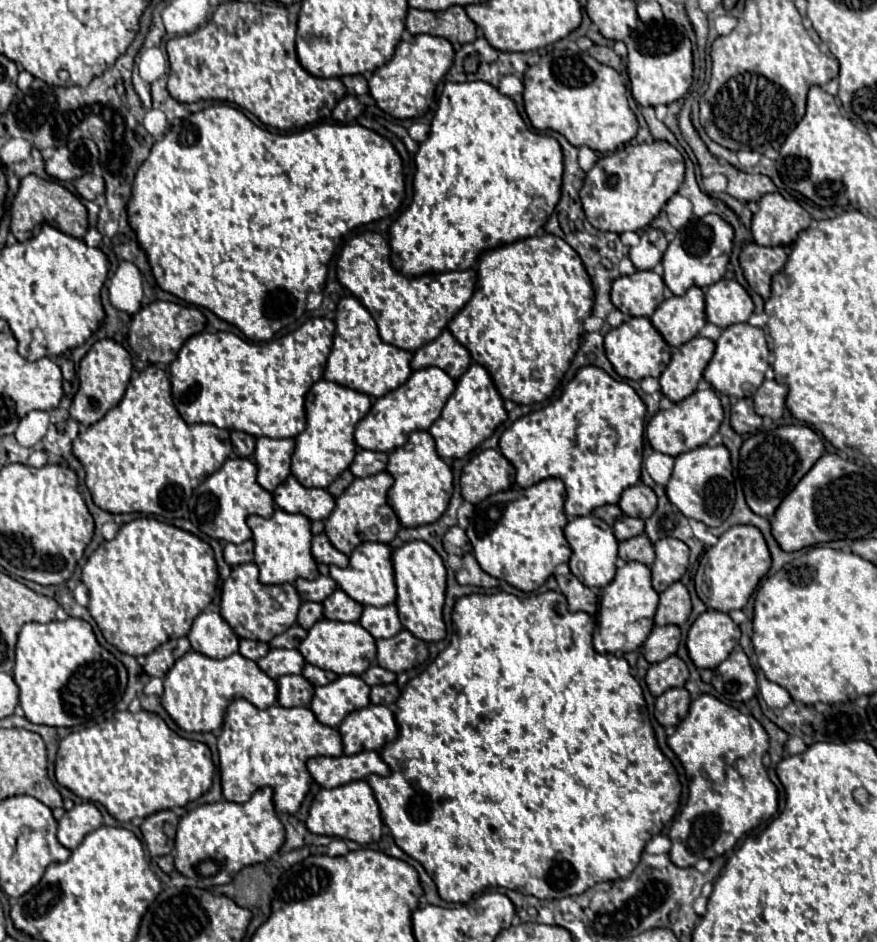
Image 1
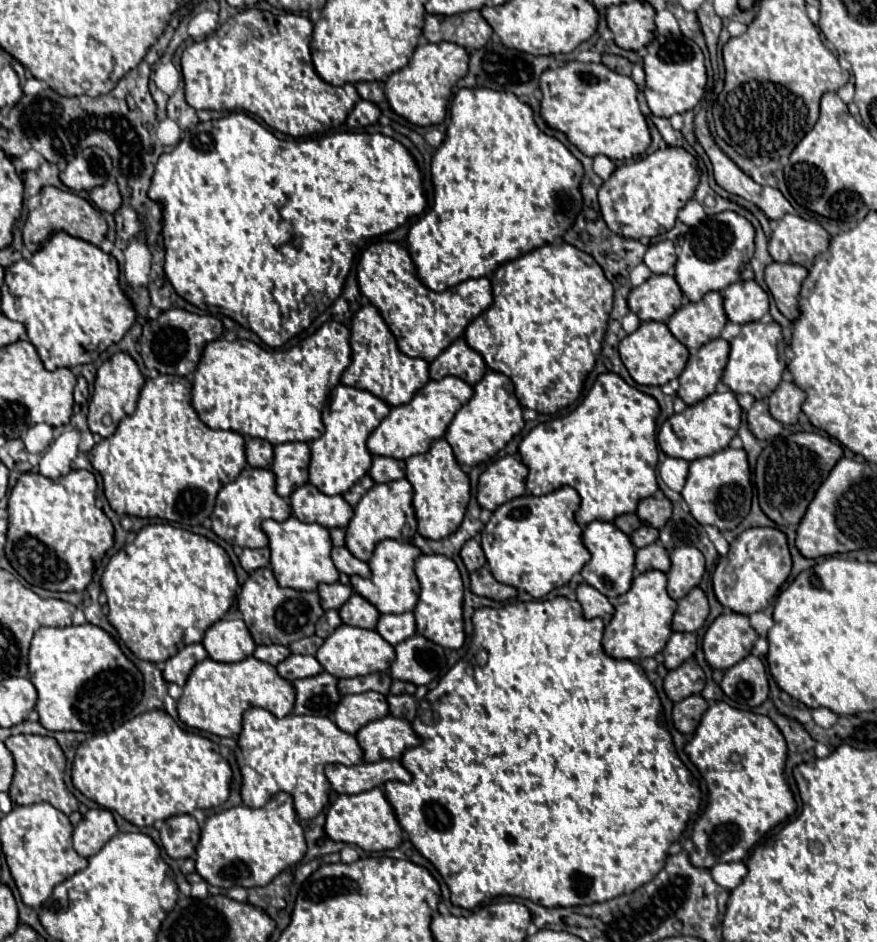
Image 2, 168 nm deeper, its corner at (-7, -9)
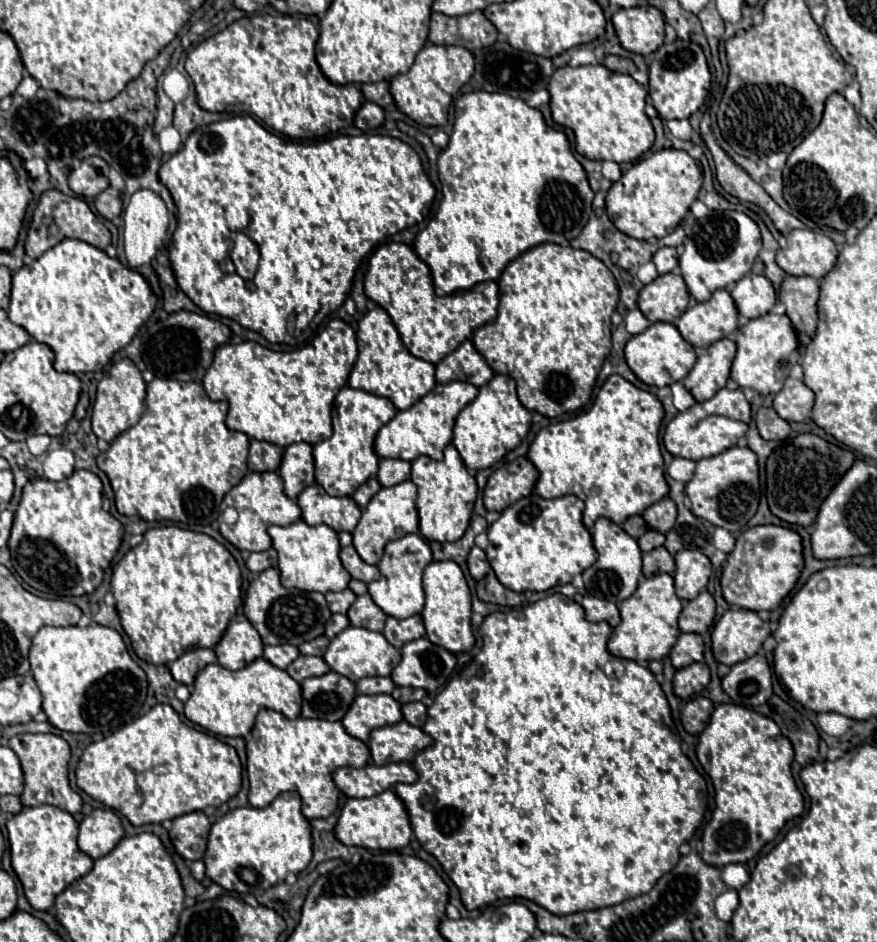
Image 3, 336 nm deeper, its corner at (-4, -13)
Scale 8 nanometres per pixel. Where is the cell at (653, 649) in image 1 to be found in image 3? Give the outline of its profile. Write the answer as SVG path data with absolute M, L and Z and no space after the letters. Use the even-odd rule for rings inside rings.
M680 633L678 641L674 643L674 647L670 651L670 661L676 669L682 669L690 663L702 661L702 653L704 653L704 641L700 635Z

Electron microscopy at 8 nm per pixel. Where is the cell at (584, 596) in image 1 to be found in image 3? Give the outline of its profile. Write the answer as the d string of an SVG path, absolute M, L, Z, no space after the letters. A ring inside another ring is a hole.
M584 595L582 607L586 611L588 621L606 621L610 627L616 627L620 623L618 607L610 601L604 601L604 599L598 599L592 595Z

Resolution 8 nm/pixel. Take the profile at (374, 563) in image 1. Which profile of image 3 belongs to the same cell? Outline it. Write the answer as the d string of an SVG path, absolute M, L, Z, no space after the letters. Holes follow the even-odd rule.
M406 535L402 539L390 541L384 547L384 555L378 563L380 579L368 585L368 593L372 601L390 617L406 619L410 615L418 615L424 607L424 591L422 591L422 571L432 561L432 551L426 539L418 535Z

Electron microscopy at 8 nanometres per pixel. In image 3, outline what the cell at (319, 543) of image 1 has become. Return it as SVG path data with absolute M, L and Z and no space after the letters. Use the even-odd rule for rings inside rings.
M352 545L342 547L342 551L340 551L340 561L342 561L344 569L350 573L352 579L370 583L370 581L376 581L376 579L380 577L380 575L378 575L378 569L376 569L374 565L364 563Z

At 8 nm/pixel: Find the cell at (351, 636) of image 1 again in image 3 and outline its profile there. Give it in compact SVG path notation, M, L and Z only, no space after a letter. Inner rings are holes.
M346 627L342 633L338 633L328 649L324 651L324 661L328 663L328 667L332 671L336 671L338 675L348 677L350 681L358 681L362 677L372 677L372 675L384 675L388 677L392 673L392 669L400 663L400 651L394 649L382 633L374 633L370 629L364 627Z

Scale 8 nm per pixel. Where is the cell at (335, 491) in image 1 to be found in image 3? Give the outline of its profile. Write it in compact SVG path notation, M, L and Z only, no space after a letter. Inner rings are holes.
M364 483L364 485L360 485L360 487L354 491L354 495L352 495L352 499L356 501L356 505L358 505L360 509L364 509L364 507L368 505L370 497L372 497L372 489L370 489L366 483Z

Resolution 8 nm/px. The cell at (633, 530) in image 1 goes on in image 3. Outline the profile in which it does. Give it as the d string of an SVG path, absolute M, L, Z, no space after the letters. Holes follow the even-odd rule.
M648 529L648 531L638 539L638 547L640 547L642 553L646 553L646 551L652 551L652 549L660 547L660 545L664 543L664 539L666 539L666 537L664 537L662 533Z

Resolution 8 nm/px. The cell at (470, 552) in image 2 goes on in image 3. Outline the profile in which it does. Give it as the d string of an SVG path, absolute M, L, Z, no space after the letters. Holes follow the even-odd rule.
M472 547L470 555L468 555L468 571L470 571L470 575L474 579L482 579L488 569L490 569L490 563L486 559L486 553L480 547Z

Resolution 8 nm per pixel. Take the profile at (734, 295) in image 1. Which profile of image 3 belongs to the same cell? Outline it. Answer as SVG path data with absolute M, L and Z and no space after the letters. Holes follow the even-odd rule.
M746 275L730 291L736 309L746 319L766 315L776 303L776 291L764 275Z

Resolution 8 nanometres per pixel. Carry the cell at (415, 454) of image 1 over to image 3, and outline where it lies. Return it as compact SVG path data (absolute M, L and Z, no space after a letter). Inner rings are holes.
M450 443L444 449L444 459L434 461L430 457L418 457L412 461L412 483L418 487L416 507L420 517L420 533L428 541L458 541L472 515L472 507L476 501L476 481L466 471L456 447Z

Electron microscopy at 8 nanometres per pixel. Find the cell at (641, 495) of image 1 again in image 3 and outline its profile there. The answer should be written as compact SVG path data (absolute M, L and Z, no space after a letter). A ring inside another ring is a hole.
M664 497L658 503L650 505L642 513L642 517L650 529L660 531L660 533L668 533L670 527L674 525L674 519L676 519L676 503L670 497Z

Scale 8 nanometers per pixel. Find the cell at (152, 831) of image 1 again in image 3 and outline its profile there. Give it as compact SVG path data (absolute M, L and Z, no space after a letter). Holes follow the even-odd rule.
M202 811L180 815L172 821L170 841L176 853L186 861L202 859L206 851L206 835L210 831L210 821Z

